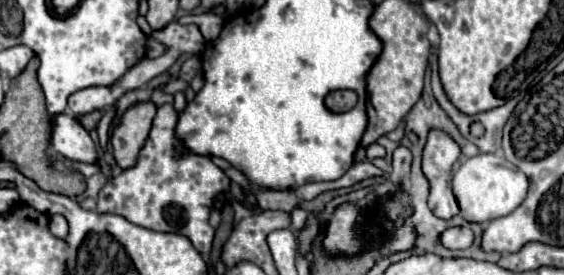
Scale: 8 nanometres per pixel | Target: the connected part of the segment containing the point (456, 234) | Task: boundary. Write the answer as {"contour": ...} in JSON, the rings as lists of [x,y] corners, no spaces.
{"contour":[[[449,227],[439,235],[439,243],[445,249],[467,249],[473,243],[473,231],[469,227]]]}

